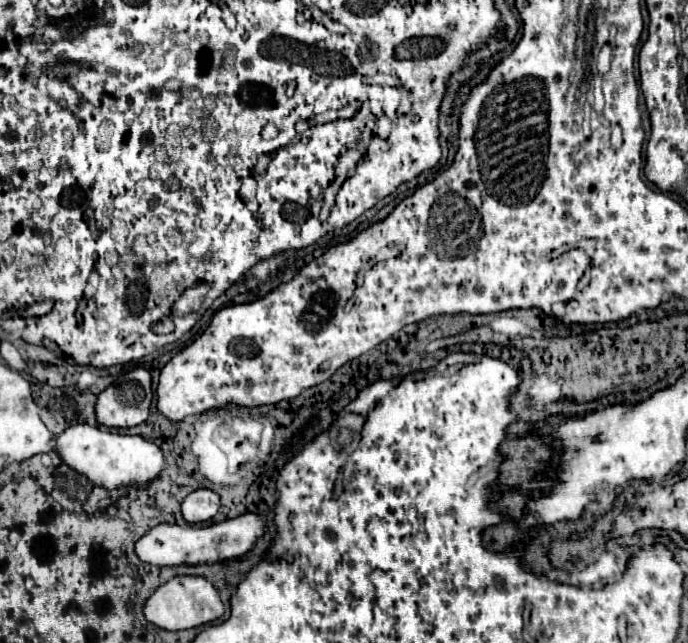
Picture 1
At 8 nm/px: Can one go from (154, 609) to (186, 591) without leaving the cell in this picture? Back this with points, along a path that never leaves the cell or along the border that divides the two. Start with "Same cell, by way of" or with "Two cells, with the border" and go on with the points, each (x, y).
Same cell, by way of (168, 596)

